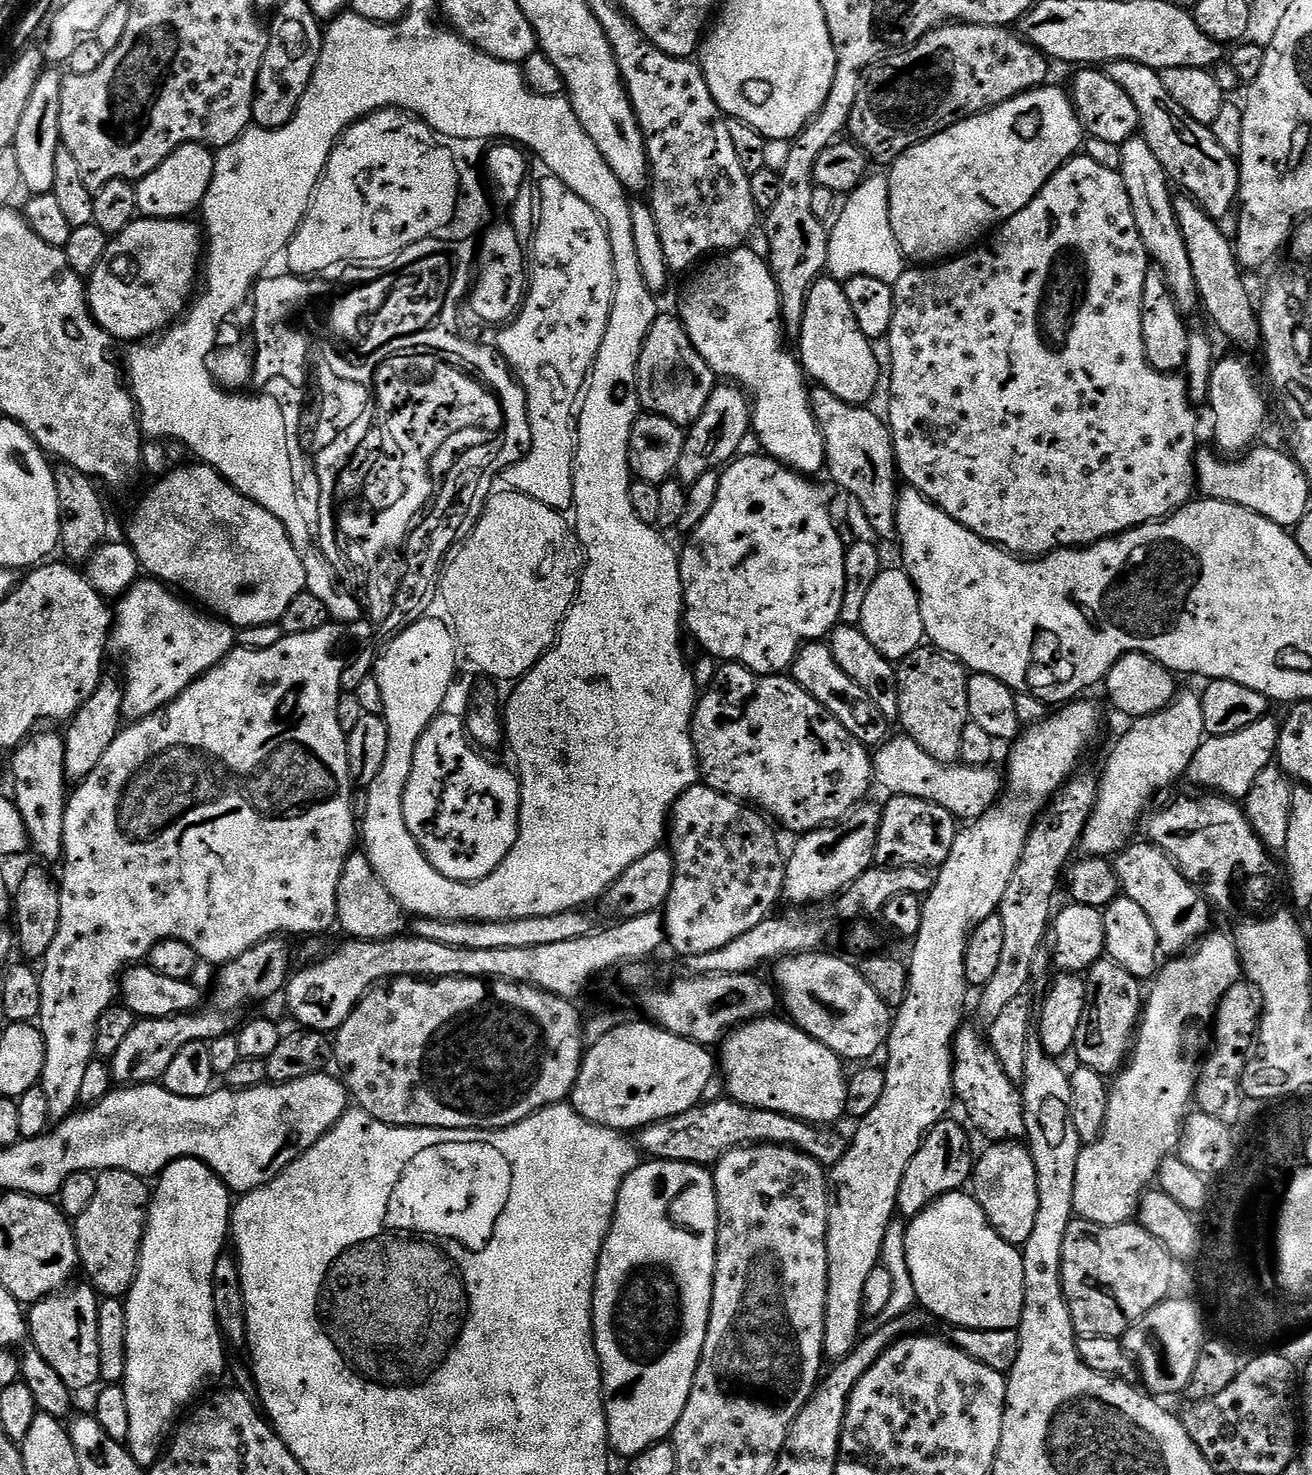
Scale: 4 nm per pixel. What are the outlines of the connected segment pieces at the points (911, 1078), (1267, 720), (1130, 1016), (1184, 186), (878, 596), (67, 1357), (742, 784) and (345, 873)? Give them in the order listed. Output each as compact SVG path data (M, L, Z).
M1080 700L1077 704L1068 704L1061 712L1054 716L1049 715L1047 718L1035 723L1031 726L1025 727L1020 735L1016 737L1014 743L1011 745L1012 753L1008 756L1008 776L1006 772L1006 791L1001 795L999 801L993 804L992 809L986 814L982 814L976 820L971 821L967 826L961 827L956 834L956 841L950 850L950 858L946 858L946 862L941 864L938 871L935 873L936 884L932 891L923 897L924 901L924 917L922 918L922 930L914 937L914 944L916 949L912 952L912 960L908 964L908 993L900 1007L895 1009L894 1023L892 1026L892 1033L888 1035L888 1043L886 1045L886 1056L888 1052L888 1064L883 1065L884 1073L886 1074L886 1090L882 1090L882 1099L879 1100L878 1106L874 1106L874 1110L870 1110L870 1114L866 1114L860 1121L860 1129L856 1132L856 1137L851 1137L848 1145L848 1152L842 1158L842 1162L838 1162L838 1166L831 1169L830 1180L834 1185L834 1207L831 1209L828 1217L828 1293L826 1294L826 1322L824 1323L824 1355L829 1361L837 1362L844 1360L856 1348L857 1344L862 1339L862 1331L860 1332L860 1323L866 1320L864 1314L864 1291L868 1288L866 1282L870 1279L870 1274L881 1263L884 1254L884 1239L888 1234L888 1227L897 1219L898 1209L896 1203L898 1202L898 1190L902 1186L902 1178L906 1174L906 1166L910 1166L910 1162L914 1158L914 1154L918 1154L920 1145L924 1143L925 1138L928 1137L929 1130L939 1124L941 1120L949 1115L948 1107L954 1104L954 1093L952 1090L952 1070L954 1067L954 1041L956 1033L962 1027L960 1019L964 1016L964 1003L968 1000L968 991L970 985L968 982L968 975L966 974L966 954L968 953L968 941L973 932L976 931L977 926L981 924L986 918L997 915L1002 898L1006 894L1006 886L1010 886L1010 878L1014 878L1014 870L1018 866L1018 862L1022 858L1022 850L1026 838L1030 834L1032 825L1036 823L1041 812L1044 811L1046 805L1051 801L1052 797L1077 775L1080 764L1080 759L1088 752L1088 747L1095 742L1100 736L1100 708L1096 704L1091 704L1088 700Z
M1271 715L1262 717L1258 722L1246 726L1246 730L1238 730L1238 734L1225 736L1208 736L1204 745L1194 754L1194 762L1190 762L1186 773L1187 779L1201 784L1201 789L1212 794L1223 794L1229 800L1243 801L1250 794L1251 787L1258 774L1268 764L1276 760L1276 747L1280 741L1280 724L1272 721Z
M1107 958L1100 959L1088 969L1086 983L1089 993L1094 995L1084 1013L1084 1021L1078 1026L1074 1056L1080 1059L1077 1061L1083 1067L1094 1070L1102 1077L1112 1078L1131 1057L1146 996L1142 991L1141 981L1134 974L1130 974L1130 970Z
M1113 60L1106 68L1108 77L1138 106L1140 132L1144 141L1154 150L1158 162L1166 170L1168 179L1177 189L1183 190L1206 210L1213 220L1223 221L1223 216L1233 215L1240 195L1240 166L1235 155L1224 149L1224 144L1212 133L1207 124L1194 122L1174 97L1162 86L1160 72L1150 66L1142 66L1129 60Z
M885 567L878 578L874 578L874 586L870 586L870 594L866 594L866 602L862 605L862 618L858 626L866 638L870 638L870 646L893 662L905 660L915 648L925 643L920 593L903 567Z
M73 1287L71 1290L50 1295L31 1305L27 1313L30 1340L31 1343L36 1343L33 1344L35 1351L42 1354L46 1363L54 1366L54 1374L58 1374L58 1378L62 1378L67 1388L76 1394L83 1388L95 1389L101 1383L98 1354L100 1300L95 1288L83 1287Z
M724 662L719 665L716 677L708 688L708 693L701 695L696 702L696 710L692 713L692 741L696 747L696 763L700 765L700 775L703 783L721 792L723 796L730 796L749 806L755 806L761 813L767 814L781 829L789 828L795 834L812 832L816 828L831 826L844 819L853 808L865 803L867 794L874 788L874 773L872 770L872 756L865 745L860 744L845 730L831 714L824 709L802 686L798 686L791 675L777 674L775 676L759 676L741 664Z
M353 850L342 866L336 891L336 924L345 937L354 940L389 940L401 935L406 928L406 913L392 897L390 890L382 886L374 866L363 851Z

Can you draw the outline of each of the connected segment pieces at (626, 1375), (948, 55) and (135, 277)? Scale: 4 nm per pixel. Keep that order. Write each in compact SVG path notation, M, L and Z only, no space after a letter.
M649 1159L647 1162L641 1162L626 1178L626 1182L622 1182L622 1190L618 1190L618 1202L614 1210L612 1225L606 1242L602 1246L602 1254L598 1258L596 1289L592 1295L592 1336L596 1340L600 1373L604 1379L604 1413L608 1423L608 1442L615 1455L617 1452L620 1456L631 1458L642 1454L642 1450L650 1446L665 1443L671 1437L674 1426L678 1426L678 1418L682 1418L682 1410L686 1410L690 1390L696 1385L696 1371L700 1365L708 1333L712 1291L716 1277L716 1239L719 1229L720 1211L716 1197L716 1182L713 1173L702 1170L699 1164Z
M963 22L942 24L933 32L927 32L918 43L893 51L867 69L848 119L847 135L875 163L877 160L884 166L891 165L893 160L910 150L910 146L934 138L934 134L966 118L996 108L1002 102L1010 102L1015 96L1041 87L1047 81L1044 79L1048 76L1048 64L1050 65L1049 57L1011 27Z
M137 218L130 226L126 226L126 230L109 239L106 254L102 254L102 262L98 262L91 276L87 277L86 291L88 308L96 324L112 335L113 341L147 341L163 333L183 317L197 291L198 277L202 272L202 228L199 223L191 224L190 221L188 218L178 220Z

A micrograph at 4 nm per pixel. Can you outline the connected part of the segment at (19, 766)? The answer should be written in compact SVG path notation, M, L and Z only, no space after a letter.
M33 734L11 753L12 756L12 792L16 808L20 811L19 823L26 826L28 843L31 851L41 856L41 861L59 861L64 855L64 805L70 795L69 789L64 789L66 777L64 774L64 737L40 736Z

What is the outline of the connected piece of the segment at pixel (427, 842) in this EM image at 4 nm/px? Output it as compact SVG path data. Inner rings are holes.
M434 714L429 717L428 724L418 728L417 742L414 742L410 752L412 758L408 762L408 770L404 776L404 785L400 787L400 816L404 824L404 832L408 832L408 840L412 840L416 852L420 852L424 865L442 874L442 878L448 880L452 885L460 887L475 887L484 879L491 879L491 874L500 863L514 850L520 833L520 773L516 771L516 759L514 750L507 746L487 746L473 735L471 725L466 722L467 717L447 716L447 714Z

